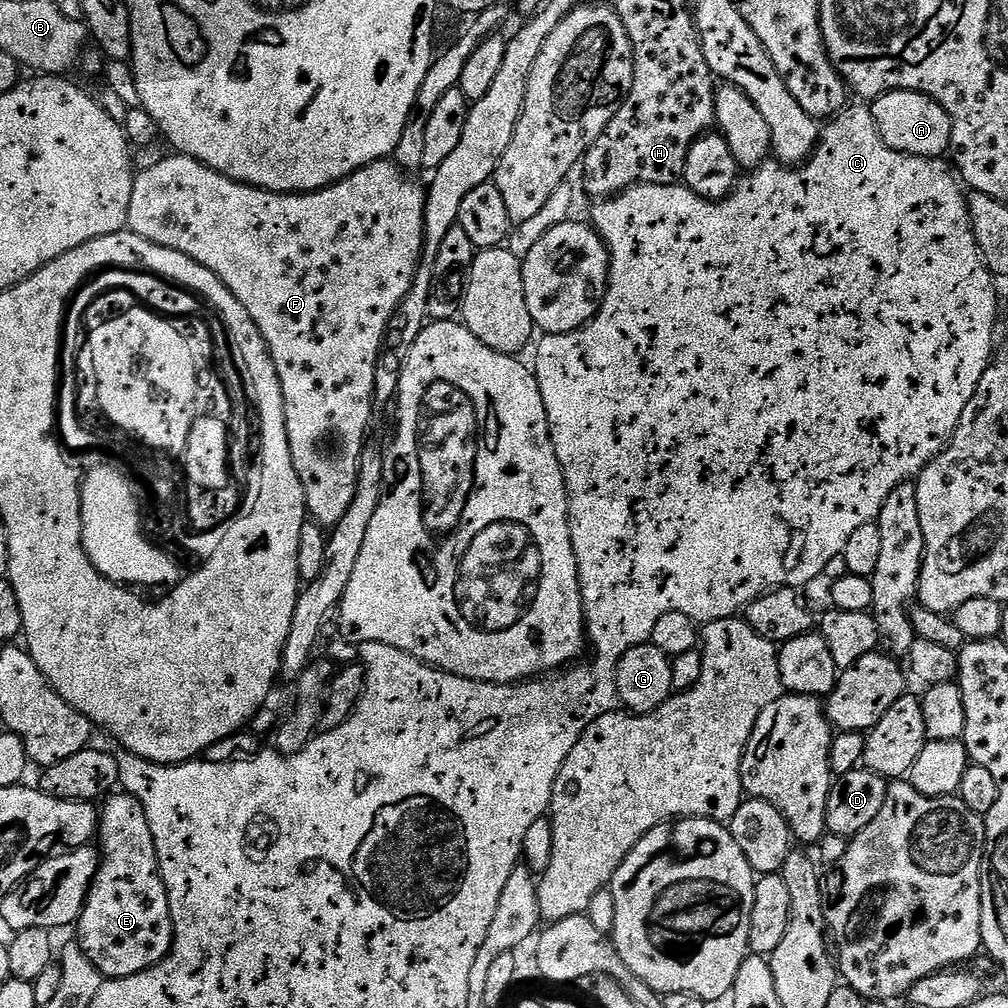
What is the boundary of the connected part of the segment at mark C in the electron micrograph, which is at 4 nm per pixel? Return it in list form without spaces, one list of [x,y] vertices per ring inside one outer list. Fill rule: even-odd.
[[[852,106],[852,107],[849,107],[849,108],[848,108],[848,109],[847,109],[847,110],[845,110],[845,111],[843,111],[843,112],[841,112],[841,113],[840,113],[840,115],[839,115],[839,116],[837,116],[837,117],[835,117],[835,119],[833,119],[833,120],[832,120],[832,121],[831,121],[831,122],[828,122],[828,123],[825,123],[825,124],[824,124],[824,125],[823,125],[823,128],[822,128],[822,131],[821,131],[821,133],[820,133],[820,142],[819,142],[819,144],[817,144],[817,146],[816,146],[816,151],[815,151],[815,152],[813,152],[813,154],[812,154],[812,157],[811,157],[811,159],[809,159],[809,160],[808,160],[808,161],[807,161],[807,162],[805,162],[805,163],[803,163],[803,164],[801,164],[801,165],[799,165],[799,166],[796,166],[796,167],[792,167],[792,166],[785,166],[785,165],[783,165],[783,164],[781,164],[781,163],[779,163],[779,162],[765,162],[765,163],[763,163],[763,164],[761,164],[761,165],[760,165],[760,167],[759,167],[759,168],[757,168],[757,169],[755,169],[755,171],[753,171],[753,172],[752,172],[752,173],[751,173],[751,174],[748,174],[748,175],[745,175],[745,176],[744,176],[744,177],[743,177],[743,179],[741,179],[741,180],[740,180],[740,181],[739,181],[739,183],[737,183],[737,185],[736,185],[736,187],[735,187],[735,188],[733,188],[733,190],[732,190],[732,192],[731,192],[731,193],[730,193],[730,195],[729,195],[729,196],[728,196],[728,197],[726,197],[726,199],[724,199],[724,200],[717,200],[717,201],[715,201],[715,200],[703,200],[703,199],[702,199],[702,198],[698,198],[698,194],[694,194],[694,193],[693,193],[693,192],[692,192],[692,191],[690,191],[690,189],[688,189],[688,188],[687,188],[687,187],[686,187],[686,186],[685,186],[685,185],[684,185],[684,184],[683,184],[683,183],[680,183],[680,182],[677,182],[677,183],[674,183],[674,184],[636,184],[636,185],[635,185],[635,186],[633,186],[633,188],[625,188],[625,189],[624,189],[624,191],[623,191],[623,192],[620,192],[620,193],[618,193],[618,195],[617,195],[617,196],[613,196],[613,197],[611,197],[611,198],[604,198],[604,199],[601,199],[601,200],[600,200],[600,201],[599,201],[599,203],[597,203],[597,204],[600,204],[600,205],[598,205],[598,206],[597,206],[597,208],[596,208],[596,209],[594,209],[594,210],[593,210],[593,212],[592,212],[592,220],[591,220],[591,219],[590,219],[590,224],[591,224],[591,227],[593,227],[593,228],[595,228],[595,229],[596,229],[596,232],[597,232],[597,233],[598,233],[598,234],[599,234],[599,235],[600,235],[600,237],[602,237],[602,239],[604,239],[604,245],[605,245],[605,246],[607,246],[607,248],[608,248],[608,289],[606,289],[606,291],[605,291],[605,292],[604,292],[604,301],[602,301],[602,303],[601,303],[601,304],[600,304],[600,309],[598,309],[598,311],[597,311],[597,312],[596,312],[596,316],[595,316],[595,317],[594,317],[594,319],[592,319],[592,321],[590,321],[590,322],[589,322],[589,324],[585,324],[585,325],[584,325],[584,327],[582,327],[582,328],[580,328],[580,329],[579,329],[579,330],[577,330],[577,331],[576,331],[576,332],[567,332],[567,333],[566,333],[566,334],[558,334],[558,335],[557,335],[557,336],[550,336],[550,335],[545,335],[545,336],[544,336],[544,337],[543,337],[543,339],[544,339],[544,341],[542,341],[542,342],[541,342],[541,344],[540,344],[540,345],[538,345],[538,344],[539,344],[539,343],[537,343],[537,344],[536,344],[536,345],[535,345],[535,348],[536,348],[536,347],[537,347],[537,348],[536,348],[536,364],[535,364],[535,363],[534,363],[534,371],[535,371],[535,374],[536,374],[536,381],[537,381],[537,382],[538,382],[538,390],[539,390],[539,391],[540,391],[540,393],[541,393],[541,394],[542,394],[542,402],[543,402],[543,403],[544,403],[544,405],[545,405],[545,406],[546,406],[546,418],[547,418],[547,419],[548,419],[548,425],[549,425],[549,426],[550,426],[550,434],[551,434],[551,435],[552,435],[552,445],[553,445],[553,446],[554,446],[554,450],[555,450],[555,451],[556,451],[556,453],[557,453],[557,454],[558,454],[558,462],[559,462],[559,463],[560,463],[560,465],[561,465],[561,466],[562,466],[562,470],[563,470],[563,471],[564,471],[564,481],[565,481],[565,482],[566,482],[566,490],[567,490],[567,491],[568,491],[568,521],[569,521],[569,522],[570,522],[570,534],[571,534],[571,535],[572,535],[572,549],[573,549],[573,550],[574,550],[574,554],[575,554],[575,555],[576,555],[576,561],[577,561],[577,562],[578,562],[578,574],[579,574],[579,575],[580,575],[580,593],[581,593],[581,594],[582,594],[582,598],[583,598],[583,599],[584,599],[584,622],[585,622],[585,625],[586,625],[586,640],[587,640],[587,643],[588,643],[588,644],[589,644],[589,645],[590,645],[590,656],[591,656],[591,652],[592,652],[592,661],[590,661],[590,662],[589,662],[589,664],[584,664],[584,663],[585,663],[585,662],[576,662],[576,663],[573,663],[573,664],[572,664],[572,665],[571,665],[571,666],[568,666],[568,667],[565,667],[565,668],[564,668],[564,669],[563,669],[563,670],[560,670],[560,671],[557,671],[557,672],[556,672],[556,673],[555,673],[555,675],[553,675],[553,676],[552,676],[552,677],[551,677],[551,678],[533,678],[533,679],[531,679],[531,680],[526,680],[526,681],[523,681],[523,682],[521,682],[521,683],[520,683],[520,692],[528,692],[528,700],[520,700],[520,708],[512,708],[512,716],[504,716],[504,724],[496,724],[496,756],[528,756],[528,772],[520,772],[520,764],[504,764],[504,772],[496,772],[496,780],[488,780],[488,788],[548,788],[548,789],[550,789],[550,790],[551,790],[551,791],[553,791],[553,790],[554,790],[554,782],[555,782],[555,781],[556,781],[556,776],[557,776],[557,774],[558,774],[558,773],[560,773],[560,771],[561,771],[561,770],[562,770],[562,762],[566,762],[566,758],[570,758],[570,750],[574,750],[574,746],[578,746],[578,738],[582,738],[582,734],[583,734],[583,733],[584,733],[584,732],[585,732],[585,730],[587,730],[587,729],[588,729],[588,727],[590,727],[590,725],[592,725],[592,723],[593,723],[593,722],[594,722],[594,721],[595,721],[595,720],[597,720],[597,719],[598,719],[598,718],[602,718],[602,717],[603,717],[603,716],[605,716],[605,715],[606,715],[606,714],[610,714],[610,713],[611,713],[611,712],[614,712],[614,711],[617,711],[617,708],[618,708],[618,705],[619,705],[619,704],[620,704],[620,695],[619,695],[619,694],[618,694],[618,690],[617,690],[617,689],[616,689],[616,667],[617,667],[617,666],[618,666],[618,662],[619,662],[619,661],[620,661],[620,659],[621,659],[621,658],[622,658],[622,654],[626,654],[626,650],[634,650],[634,646],[642,646],[642,645],[643,645],[643,644],[647,644],[647,643],[649,643],[649,641],[651,641],[651,639],[652,639],[652,635],[653,635],[653,634],[654,634],[654,626],[655,626],[655,625],[656,625],[656,623],[658,623],[658,618],[662,618],[662,614],[670,614],[670,613],[671,613],[671,612],[677,612],[677,613],[678,613],[678,614],[686,614],[686,618],[690,618],[690,619],[691,619],[691,620],[694,620],[694,621],[696,621],[696,623],[697,623],[697,625],[700,625],[700,626],[703,626],[703,625],[705,625],[705,624],[709,624],[709,623],[710,623],[710,622],[714,622],[714,621],[715,621],[715,620],[730,620],[730,619],[733,619],[733,618],[736,618],[736,617],[739,617],[739,616],[740,616],[740,615],[741,615],[741,612],[742,612],[742,610],[744,610],[744,609],[747,609],[747,607],[748,607],[748,605],[750,605],[750,604],[753,604],[753,602],[755,602],[755,601],[756,601],[756,599],[758,599],[758,597],[759,597],[759,596],[765,596],[765,594],[766,594],[766,593],[768,593],[768,592],[775,592],[775,591],[776,591],[776,589],[778,589],[778,588],[794,588],[794,589],[797,589],[797,590],[800,590],[800,589],[803,589],[803,587],[802,587],[802,586],[803,586],[803,584],[808,584],[808,583],[810,583],[810,582],[811,582],[811,580],[816,580],[816,579],[817,579],[817,580],[818,580],[818,581],[819,581],[819,580],[820,580],[820,579],[821,579],[821,577],[823,577],[823,575],[824,575],[824,571],[825,571],[825,570],[826,570],[826,562],[830,562],[830,558],[838,558],[838,557],[839,557],[839,556],[843,556],[843,555],[844,555],[844,547],[845,547],[845,546],[846,546],[846,542],[850,542],[850,534],[854,534],[854,530],[858,530],[858,529],[860,529],[860,527],[861,527],[861,526],[866,526],[866,525],[867,525],[867,524],[870,524],[870,523],[873,523],[873,522],[876,522],[876,521],[879,521],[879,518],[880,518],[880,511],[881,511],[881,510],[882,510],[882,506],[883,506],[883,505],[884,505],[884,503],[885,503],[885,502],[886,502],[886,498],[890,498],[890,494],[891,494],[891,493],[892,493],[892,492],[893,492],[893,491],[894,491],[894,489],[896,489],[896,487],[897,487],[897,486],[898,486],[898,485],[899,485],[899,484],[907,484],[907,483],[909,483],[909,481],[911,481],[911,480],[912,480],[912,479],[913,479],[913,478],[915,478],[915,477],[917,477],[917,476],[919,476],[919,475],[920,475],[920,471],[922,471],[922,470],[923,470],[923,469],[924,469],[924,468],[925,468],[925,466],[927,466],[927,464],[929,464],[929,462],[930,462],[930,461],[931,461],[931,460],[932,460],[932,459],[933,459],[933,458],[934,458],[934,457],[936,457],[936,456],[937,456],[937,455],[939,455],[939,453],[940,453],[940,452],[942,452],[942,451],[944,451],[944,449],[945,449],[945,448],[947,448],[947,447],[948,447],[948,442],[949,442],[949,440],[951,440],[951,438],[952,438],[952,435],[953,435],[953,434],[955,434],[955,432],[956,432],[956,428],[957,428],[957,427],[958,427],[958,425],[959,425],[959,424],[960,424],[960,419],[961,419],[961,418],[962,418],[962,410],[966,410],[966,402],[970,402],[970,398],[974,398],[974,394],[975,394],[975,393],[976,393],[976,391],[977,391],[977,390],[978,390],[978,382],[982,382],[982,374],[983,374],[983,373],[984,373],[984,371],[986,371],[986,370],[987,370],[987,369],[988,369],[988,365],[989,365],[989,364],[991,364],[991,363],[992,363],[992,361],[993,361],[993,359],[994,359],[994,345],[995,345],[995,344],[996,344],[996,343],[997,343],[997,340],[996,340],[996,284],[997,284],[997,281],[996,281],[996,280],[995,280],[995,279],[994,279],[994,277],[993,277],[993,275],[992,275],[992,272],[991,272],[991,271],[990,271],[990,269],[989,269],[989,268],[988,268],[988,267],[987,267],[987,266],[986,266],[986,262],[985,262],[985,261],[984,261],[984,259],[983,259],[983,258],[982,258],[982,254],[981,254],[981,253],[980,253],[980,247],[979,247],[979,246],[978,246],[978,242],[977,242],[977,241],[976,241],[976,234],[975,234],[975,232],[974,232],[974,230],[973,230],[973,229],[972,229],[972,214],[971,214],[971,211],[970,211],[970,204],[969,204],[969,201],[968,201],[968,200],[967,200],[967,199],[966,199],[966,192],[965,192],[965,189],[964,189],[964,188],[963,188],[963,187],[961,187],[961,185],[960,185],[960,184],[959,184],[959,183],[958,183],[958,180],[957,180],[957,177],[956,177],[956,176],[955,176],[955,175],[954,175],[954,172],[953,172],[953,169],[952,169],[952,168],[951,168],[951,167],[949,167],[949,165],[948,165],[948,168],[949,168],[949,169],[948,169],[948,168],[947,168],[947,166],[946,166],[946,165],[944,165],[944,164],[943,164],[943,163],[944,163],[944,162],[945,162],[945,161],[944,161],[944,160],[943,160],[943,159],[940,159],[940,158],[937,158],[937,159],[934,159],[934,160],[927,160],[927,159],[926,159],[926,158],[918,158],[918,157],[917,157],[917,156],[911,156],[911,155],[910,155],[910,154],[902,154],[902,153],[901,153],[901,152],[899,152],[899,151],[898,151],[898,150],[890,150],[890,146],[886,146],[886,142],[882,142],[882,138],[881,138],[881,137],[880,137],[880,135],[879,135],[879,134],[878,134],[878,130],[877,130],[877,129],[876,129],[876,123],[875,123],[875,122],[874,122],[874,118],[873,118],[873,117],[872,117],[872,114],[871,114],[871,111],[869,111],[869,109],[868,109],[868,108],[867,108],[867,107],[864,107],[864,108],[855,108],[855,106]]]

